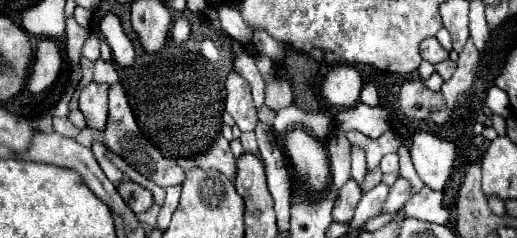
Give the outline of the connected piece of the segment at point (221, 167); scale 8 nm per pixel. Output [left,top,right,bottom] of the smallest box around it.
[196,136,236,180]

